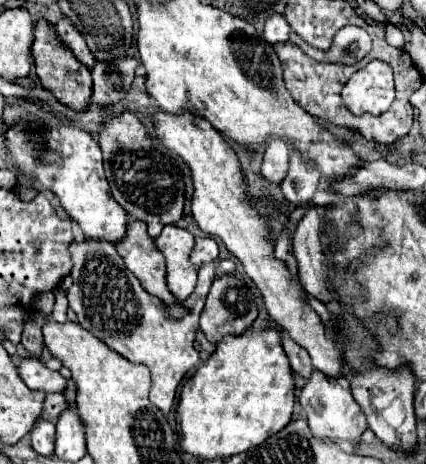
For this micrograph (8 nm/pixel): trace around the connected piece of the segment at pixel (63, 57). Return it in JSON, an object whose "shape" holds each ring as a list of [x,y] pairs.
{"shape":[[[40,20],[34,28],[34,44],[32,44],[32,56],[36,62],[36,74],[46,90],[54,94],[54,98],[72,108],[72,110],[86,110],[90,106],[90,96],[92,96],[92,76],[88,68],[82,68],[82,64],[60,44],[54,28],[46,22]]]}

